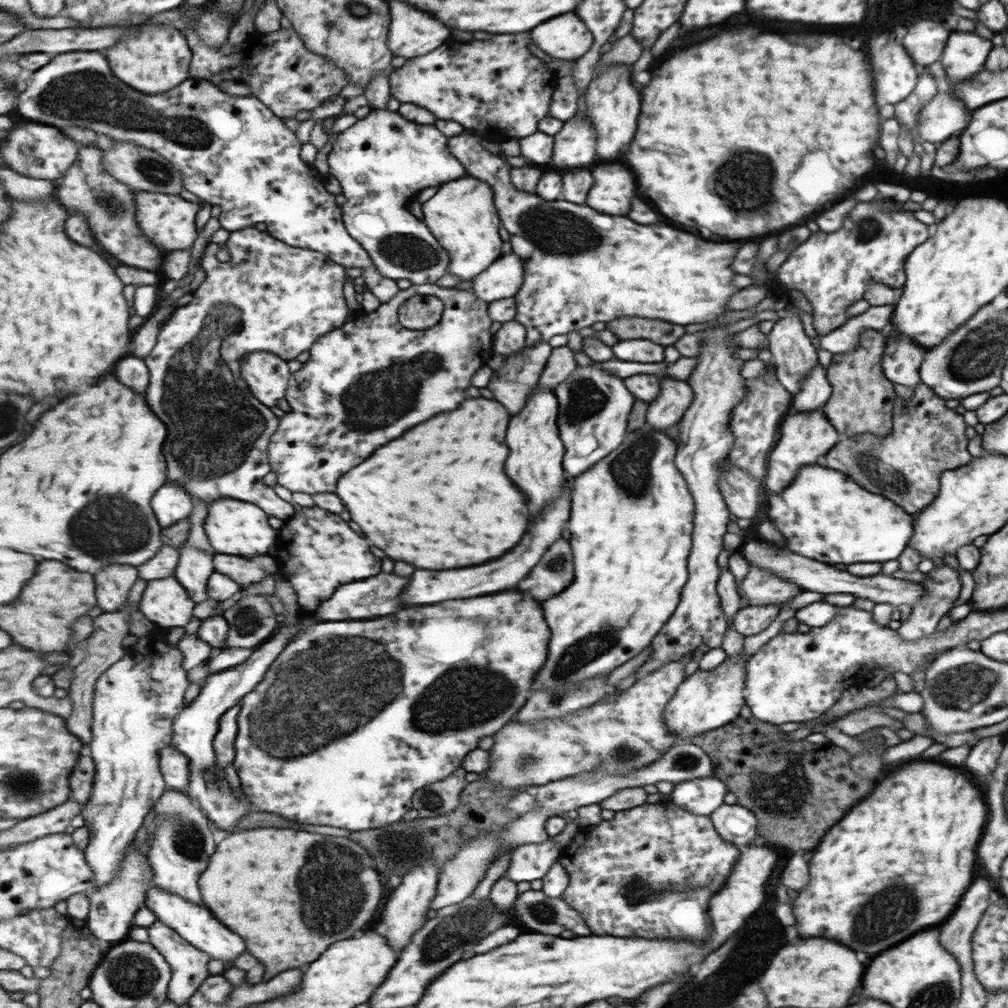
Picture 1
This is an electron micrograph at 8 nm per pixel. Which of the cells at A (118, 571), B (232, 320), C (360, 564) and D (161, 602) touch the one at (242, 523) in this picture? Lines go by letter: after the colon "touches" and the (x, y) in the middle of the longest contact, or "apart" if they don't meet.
A: apart
B: touches (243, 500)
C: touches (277, 537)
D: apart

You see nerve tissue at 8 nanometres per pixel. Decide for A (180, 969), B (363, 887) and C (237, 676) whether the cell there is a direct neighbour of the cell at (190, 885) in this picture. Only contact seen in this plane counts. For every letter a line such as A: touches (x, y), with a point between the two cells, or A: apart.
A: apart
B: touches (203, 873)
C: touches (193, 798)

